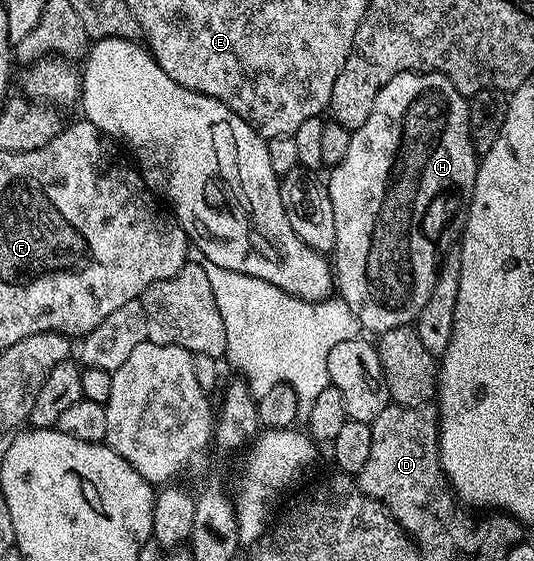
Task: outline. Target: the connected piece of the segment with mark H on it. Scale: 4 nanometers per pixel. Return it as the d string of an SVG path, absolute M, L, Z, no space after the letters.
M405 71L401 75L391 77L383 89L379 89L379 97L375 97L375 105L371 105L371 113L367 113L367 121L359 130L352 132L347 153L328 172L327 186L331 197L331 209L335 212L335 291L342 301L349 306L351 313L361 322L366 332L380 333L396 327L408 327L416 324L423 305L427 305L427 297L435 289L437 272L441 270L441 260L446 251L454 246L455 239L449 236L449 222L458 215L463 207L463 200L473 196L473 186L477 176L479 152L473 148L469 132L469 99L455 89L451 80L437 71Z

